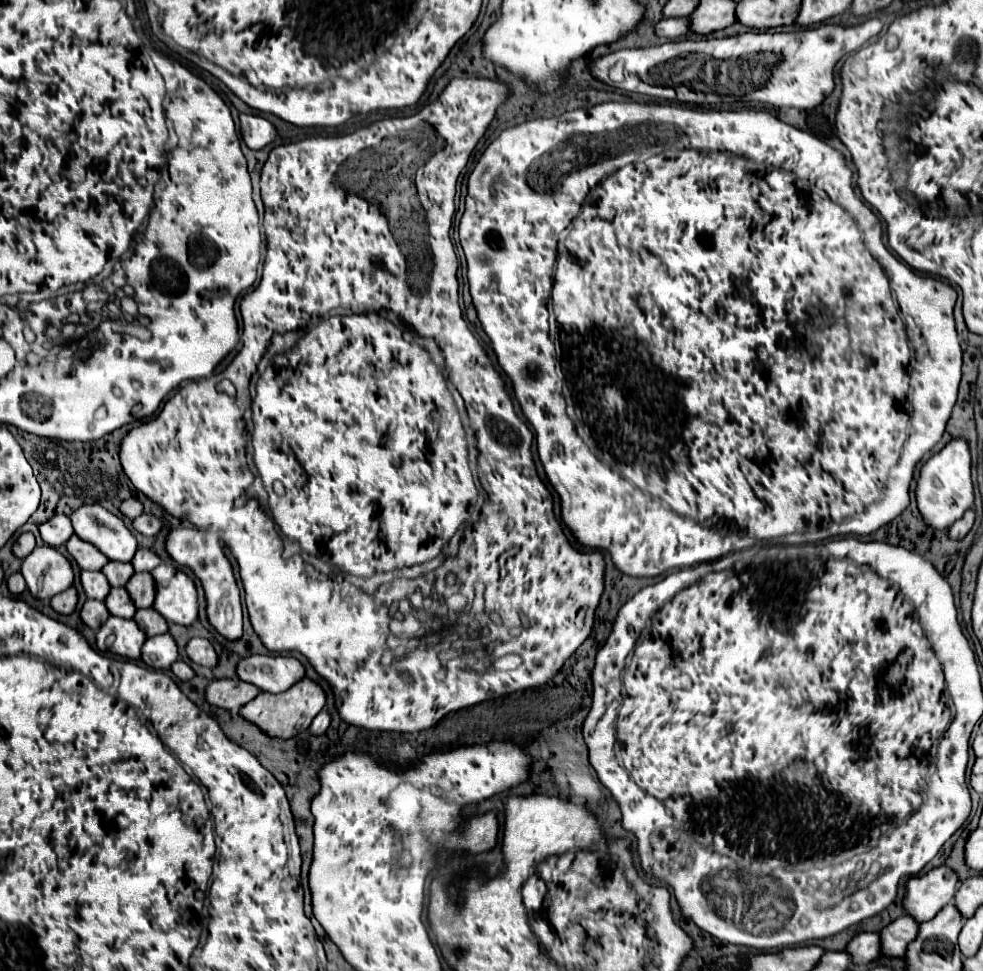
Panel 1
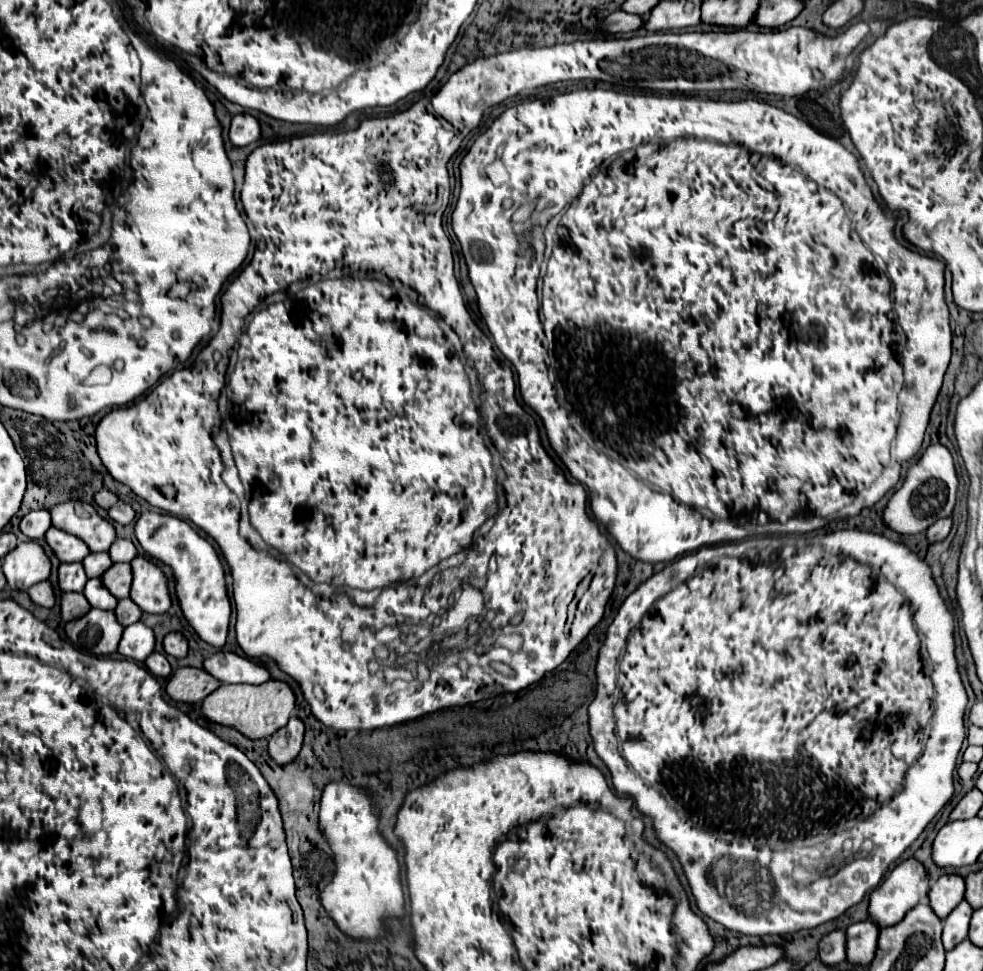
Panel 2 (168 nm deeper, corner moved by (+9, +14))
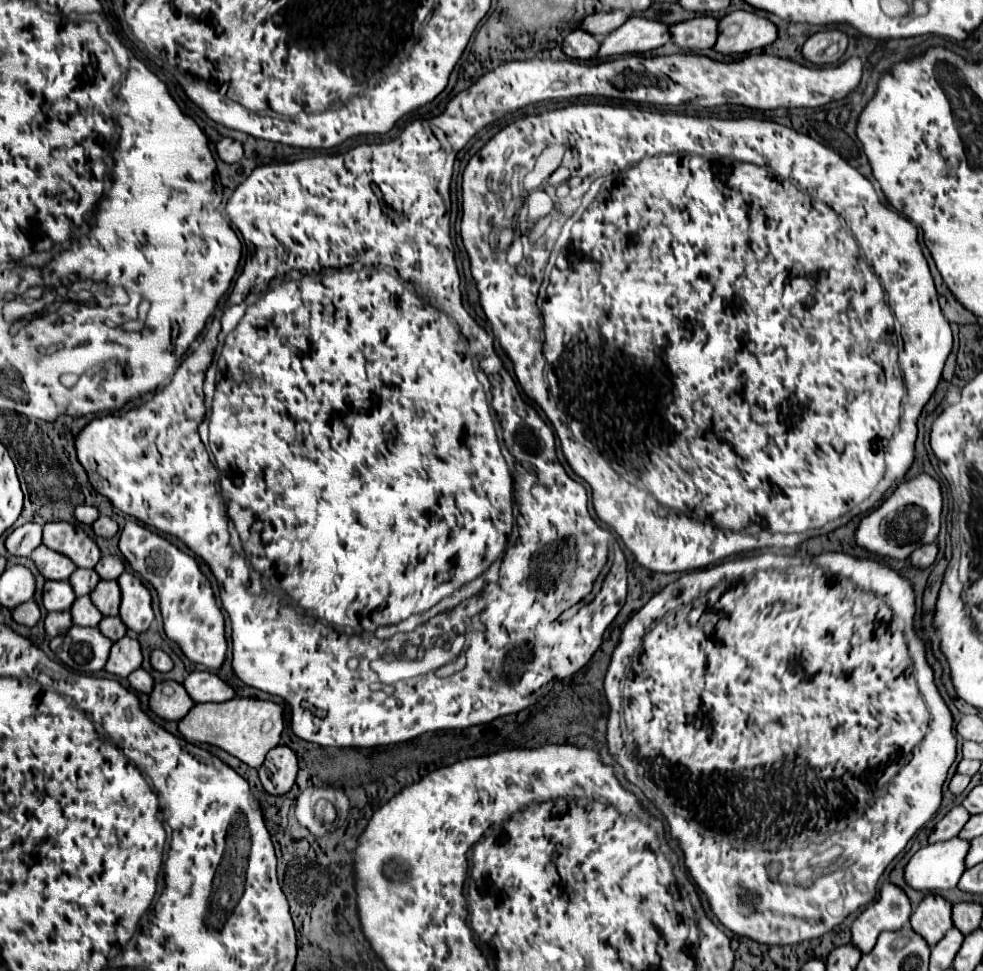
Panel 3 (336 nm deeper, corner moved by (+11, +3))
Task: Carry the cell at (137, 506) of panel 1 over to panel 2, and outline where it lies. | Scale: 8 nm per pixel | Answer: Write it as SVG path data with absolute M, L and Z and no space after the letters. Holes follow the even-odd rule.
M100 490L100 492L96 492L94 494L94 502L100 506L100 508L110 508L112 504L116 504L118 502L118 498L116 498L116 494L112 494L112 492L108 492L108 490Z

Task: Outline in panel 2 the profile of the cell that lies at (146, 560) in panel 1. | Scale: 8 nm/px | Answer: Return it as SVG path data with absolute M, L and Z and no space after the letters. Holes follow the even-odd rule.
M114 540L108 554L112 562L132 562L132 558L136 556L136 546L130 540Z

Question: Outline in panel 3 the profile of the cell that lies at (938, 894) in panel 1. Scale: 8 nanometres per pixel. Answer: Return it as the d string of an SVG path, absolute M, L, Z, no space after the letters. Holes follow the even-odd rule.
M884 883L876 903L866 907L852 925L852 945L862 953L872 951L876 937L882 931L896 931L910 921L912 905L904 889L894 883Z

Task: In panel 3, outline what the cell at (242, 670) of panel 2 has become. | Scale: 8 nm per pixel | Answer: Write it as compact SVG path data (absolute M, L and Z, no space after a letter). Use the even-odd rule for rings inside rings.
M210 671L190 673L184 681L184 687L196 703L204 703L204 701L220 703L220 701L228 701L228 699L236 697L234 687Z

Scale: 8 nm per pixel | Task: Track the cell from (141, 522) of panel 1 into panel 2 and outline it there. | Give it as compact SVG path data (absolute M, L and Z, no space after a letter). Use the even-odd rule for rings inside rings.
M116 502L116 504L108 510L108 516L110 516L114 522L118 522L118 524L132 524L136 514L134 514L134 510L132 510L128 504Z

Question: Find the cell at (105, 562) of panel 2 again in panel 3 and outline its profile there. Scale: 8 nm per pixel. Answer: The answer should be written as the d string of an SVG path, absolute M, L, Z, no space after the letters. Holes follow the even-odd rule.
M76 569L70 575L70 583L78 597L90 595L94 591L94 587L98 585L98 581L100 581L100 575L94 569Z

